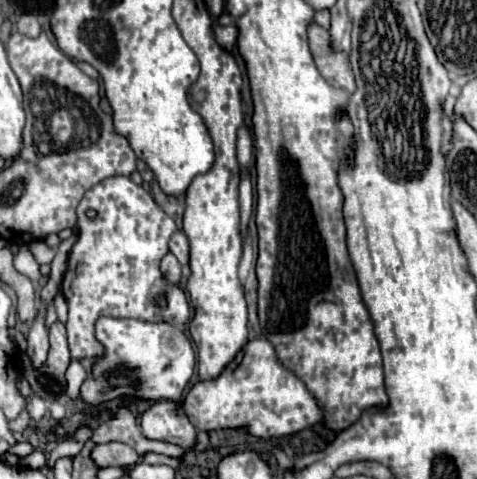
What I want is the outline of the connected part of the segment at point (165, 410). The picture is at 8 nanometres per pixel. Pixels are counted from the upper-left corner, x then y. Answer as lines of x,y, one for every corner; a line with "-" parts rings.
173,401
153,403
141,417
141,433
147,439
167,441
181,445
185,449
193,447
195,431
191,431
191,421
185,411

